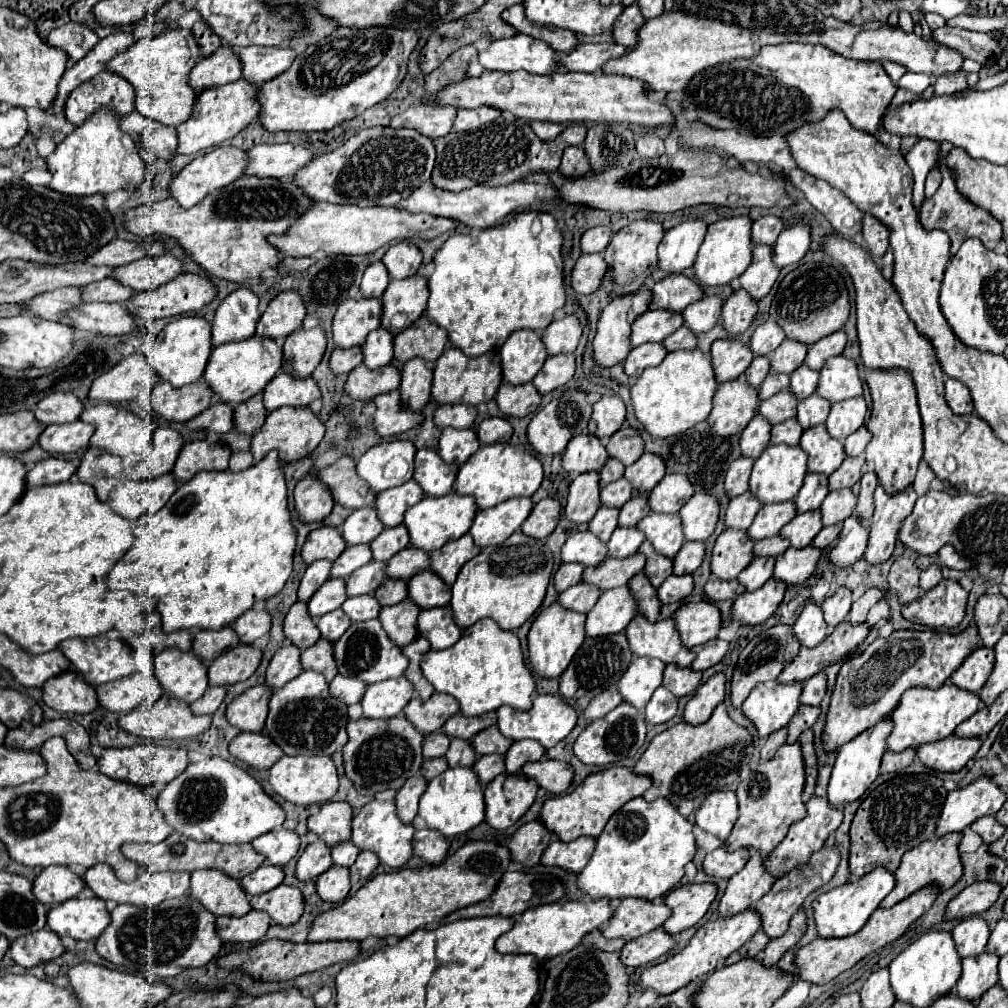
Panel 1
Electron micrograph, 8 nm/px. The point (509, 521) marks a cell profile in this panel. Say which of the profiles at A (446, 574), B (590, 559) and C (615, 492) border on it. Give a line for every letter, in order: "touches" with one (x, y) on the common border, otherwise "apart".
A: touches (473, 541)
B: apart
C: apart

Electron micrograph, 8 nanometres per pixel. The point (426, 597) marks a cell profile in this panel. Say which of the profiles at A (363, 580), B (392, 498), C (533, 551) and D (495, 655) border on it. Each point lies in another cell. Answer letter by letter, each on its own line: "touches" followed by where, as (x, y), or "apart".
A: apart
B: apart
C: touches (450, 596)
D: apart

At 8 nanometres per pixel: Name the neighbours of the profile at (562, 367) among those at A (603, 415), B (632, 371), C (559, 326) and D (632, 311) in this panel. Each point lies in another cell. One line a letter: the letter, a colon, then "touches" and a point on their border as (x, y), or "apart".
A: apart
B: apart
C: touches (560, 353)
D: apart

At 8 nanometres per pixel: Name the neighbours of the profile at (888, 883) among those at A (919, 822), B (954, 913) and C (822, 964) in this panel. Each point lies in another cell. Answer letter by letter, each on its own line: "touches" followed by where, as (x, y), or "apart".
A: touches (873, 869)
B: apart
C: touches (851, 933)

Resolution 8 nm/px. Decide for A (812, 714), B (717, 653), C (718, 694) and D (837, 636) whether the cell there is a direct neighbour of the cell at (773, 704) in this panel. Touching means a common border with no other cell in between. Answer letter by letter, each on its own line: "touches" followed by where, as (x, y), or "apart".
A: touches (792, 716)
B: apart
C: apart
D: touches (789, 681)

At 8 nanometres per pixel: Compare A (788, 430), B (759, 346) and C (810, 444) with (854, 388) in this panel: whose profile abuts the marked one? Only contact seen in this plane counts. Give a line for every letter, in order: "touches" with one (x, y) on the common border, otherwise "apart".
A: apart
B: apart
C: apart

